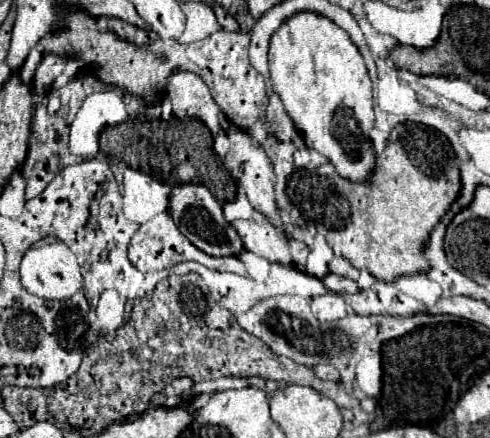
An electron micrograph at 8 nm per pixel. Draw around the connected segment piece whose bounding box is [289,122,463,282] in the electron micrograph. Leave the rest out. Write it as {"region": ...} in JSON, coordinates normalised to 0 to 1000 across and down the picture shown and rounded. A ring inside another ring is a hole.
{"region":[[[859,283],[814,288],[786,338],[769,361],[769,379],[757,416],[716,420],[688,402],[676,374],[651,384],[651,393],[606,388],[590,411],[590,457],[614,484],[622,507],[635,507],[643,521],[659,525],[659,539],[680,562],[688,584],[708,589],[733,621],[753,621],[778,644],[806,644],[818,630],[843,630],[876,616],[876,589],[867,584],[871,548],[884,521],[896,511],[904,489],[920,475],[933,447],[945,434],[937,361],[912,320],[908,306],[888,292],[867,292]]]}

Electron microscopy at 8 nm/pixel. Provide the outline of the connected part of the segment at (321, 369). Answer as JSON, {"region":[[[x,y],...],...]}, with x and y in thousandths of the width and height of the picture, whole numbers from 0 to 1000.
{"region":[[[651,831],[651,836],[643,836],[643,854],[647,854],[655,868],[680,868],[680,872],[692,868],[692,849],[688,849],[680,836],[671,836],[671,831]]]}

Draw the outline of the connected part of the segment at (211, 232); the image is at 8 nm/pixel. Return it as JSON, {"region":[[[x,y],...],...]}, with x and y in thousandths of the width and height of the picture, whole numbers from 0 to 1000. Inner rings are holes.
{"region":[[[369,420],[369,425],[361,425],[349,443],[349,493],[361,511],[361,521],[382,539],[382,548],[422,584],[459,589],[459,584],[484,584],[496,571],[488,534],[455,498],[451,470],[443,466],[435,443],[414,420]],[[386,507],[398,511],[398,525],[386,521]]]}

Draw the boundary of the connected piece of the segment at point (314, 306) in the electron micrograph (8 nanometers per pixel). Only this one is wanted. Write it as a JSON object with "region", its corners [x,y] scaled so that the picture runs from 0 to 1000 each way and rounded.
{"region":[[[692,671],[635,680],[635,712],[651,735],[684,735],[708,721],[708,689]]]}

